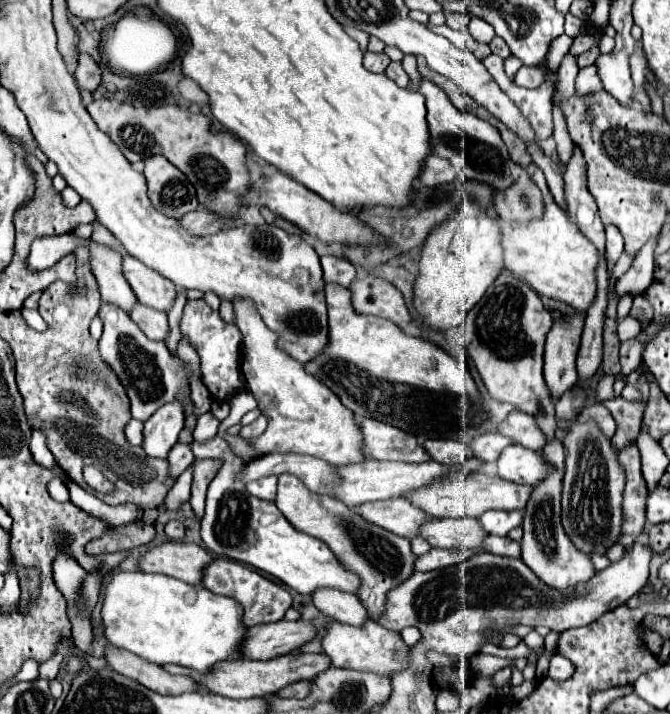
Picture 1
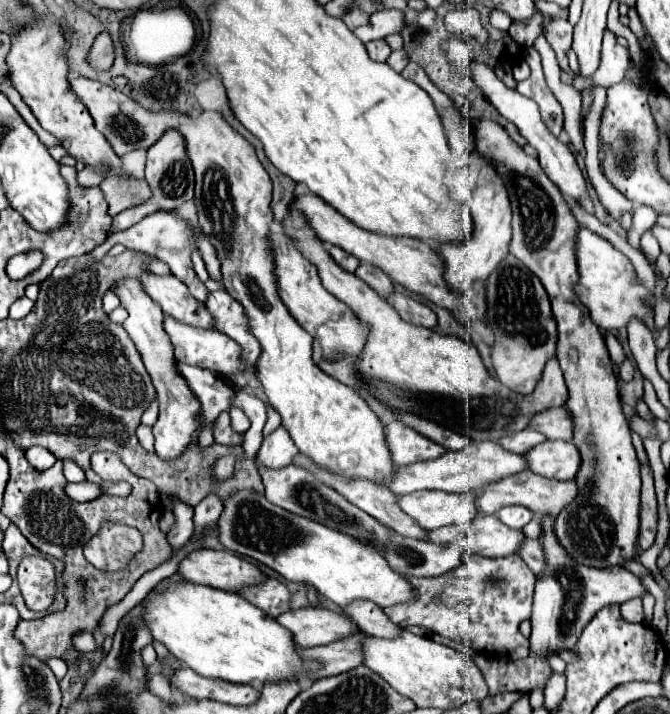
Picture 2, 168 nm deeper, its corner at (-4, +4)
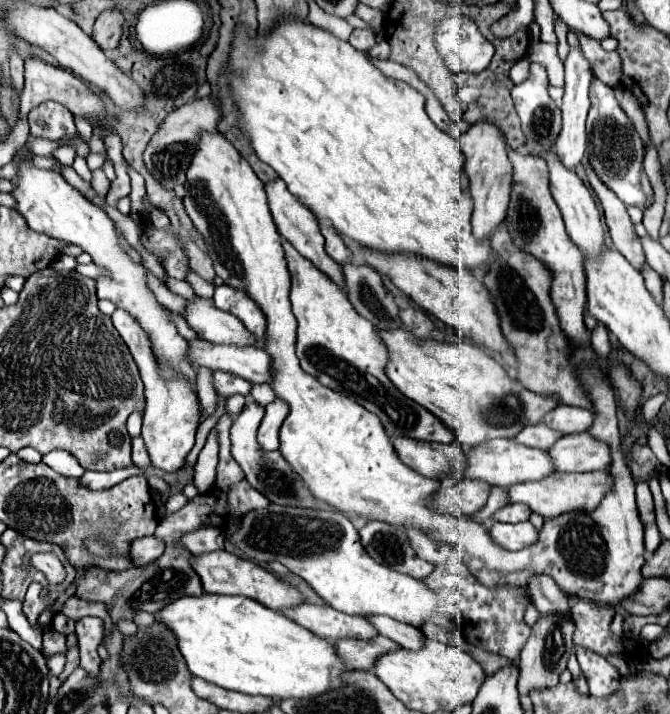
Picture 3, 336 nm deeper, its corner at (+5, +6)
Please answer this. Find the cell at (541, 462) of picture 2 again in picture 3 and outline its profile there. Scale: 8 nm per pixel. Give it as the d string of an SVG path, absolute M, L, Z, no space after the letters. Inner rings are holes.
M588 433L564 435L546 453L560 473L598 471L610 465L610 449L596 439L590 439Z

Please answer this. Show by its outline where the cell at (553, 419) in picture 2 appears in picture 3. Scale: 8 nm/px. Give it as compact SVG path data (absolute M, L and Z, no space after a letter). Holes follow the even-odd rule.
M558 405L550 413L544 415L542 423L546 423L550 429L556 429L564 435L568 433L582 433L592 423L592 411L572 405Z

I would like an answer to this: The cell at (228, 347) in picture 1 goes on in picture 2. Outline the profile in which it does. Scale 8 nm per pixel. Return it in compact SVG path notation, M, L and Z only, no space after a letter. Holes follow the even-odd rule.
M225 289L209 293L205 305L217 321L217 331L229 335L243 347L243 361L247 363L247 373L227 375L227 379L241 389L253 377L251 367L259 359L259 341L255 341L251 329L247 329L247 315L243 313L243 305L239 305L239 301L235 301Z

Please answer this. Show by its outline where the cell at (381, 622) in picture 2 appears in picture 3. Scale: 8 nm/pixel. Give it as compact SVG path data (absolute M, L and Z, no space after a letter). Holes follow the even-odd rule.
M366 615L366 619L374 625L374 629L396 641L400 647L406 647L406 649L418 649L422 645L422 631L412 627L412 625L406 625L406 623L400 623L400 621L394 621L390 617L382 617L382 615Z

